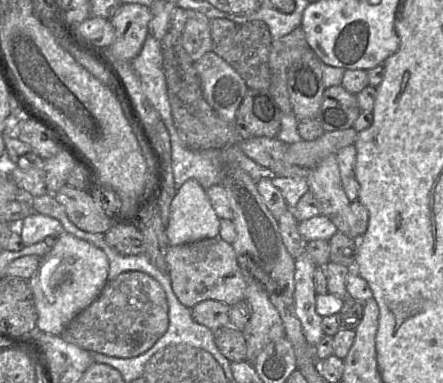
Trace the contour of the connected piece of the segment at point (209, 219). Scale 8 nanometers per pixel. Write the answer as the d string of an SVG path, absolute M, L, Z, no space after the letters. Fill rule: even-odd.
M193 179L176 192L170 205L166 235L169 246L194 243L219 236L220 218L206 190Z

